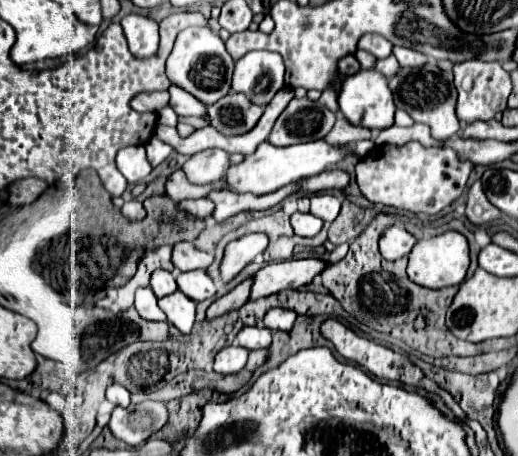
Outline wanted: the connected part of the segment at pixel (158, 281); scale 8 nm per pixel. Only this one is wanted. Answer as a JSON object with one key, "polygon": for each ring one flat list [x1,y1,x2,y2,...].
{"polygon":[[156,269,150,277,150,287,154,291,156,297,164,297,164,295,170,295,174,293,178,287,176,287,176,279,170,271,164,271,164,269]]}

